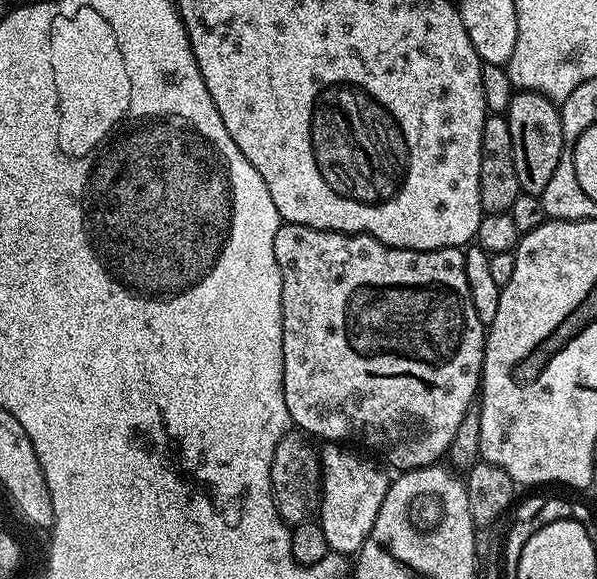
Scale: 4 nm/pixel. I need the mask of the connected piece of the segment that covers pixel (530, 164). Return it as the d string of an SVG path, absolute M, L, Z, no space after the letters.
M515 91L512 102L504 114L512 130L512 162L516 162L518 187L527 196L541 196L544 186L556 174L564 146L562 113L559 105L539 92Z

